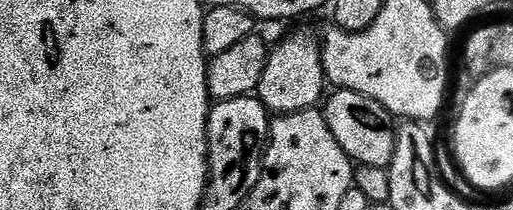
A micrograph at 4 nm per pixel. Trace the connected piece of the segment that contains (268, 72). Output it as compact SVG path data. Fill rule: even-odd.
M291 34L276 50L274 47L268 53L257 97L272 115L292 114L318 107L324 97L323 86L325 75L320 39L311 34Z

